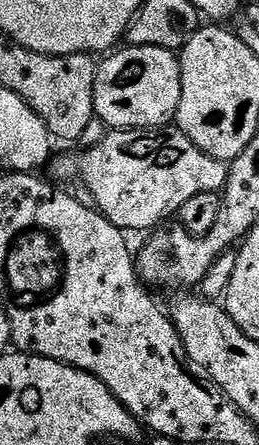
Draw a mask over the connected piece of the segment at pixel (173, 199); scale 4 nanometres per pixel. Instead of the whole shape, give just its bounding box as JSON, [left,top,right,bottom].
[50,126,229,233]

